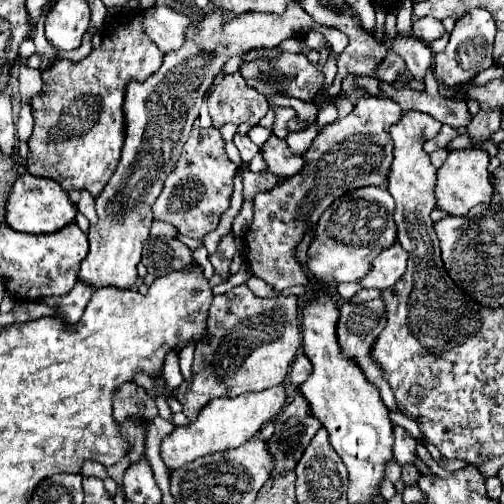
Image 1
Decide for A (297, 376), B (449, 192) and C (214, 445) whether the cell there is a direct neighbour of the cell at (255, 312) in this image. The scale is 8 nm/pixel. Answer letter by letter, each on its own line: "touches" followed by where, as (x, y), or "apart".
A: touches (292, 362)
B: apart
C: touches (234, 396)

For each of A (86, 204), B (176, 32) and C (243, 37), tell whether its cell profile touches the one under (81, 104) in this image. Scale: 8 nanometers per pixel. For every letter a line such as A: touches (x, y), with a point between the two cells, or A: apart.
A: touches (88, 191)
B: touches (148, 34)
C: touches (125, 121)

